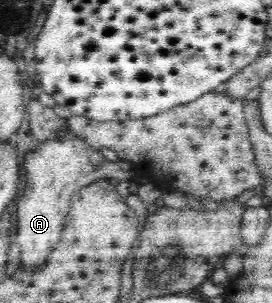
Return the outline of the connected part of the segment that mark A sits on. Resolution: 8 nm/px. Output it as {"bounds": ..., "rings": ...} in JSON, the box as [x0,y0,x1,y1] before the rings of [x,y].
{"bounds":[17,132,130,269],"rings":[[[66,132],[39,143],[39,148],[24,155],[22,170],[26,170],[26,187],[17,198],[17,235],[22,269],[39,269],[55,249],[62,236],[64,222],[76,192],[101,179],[128,181],[130,170],[124,170],[124,161],[108,161],[102,153],[76,135]]]}

